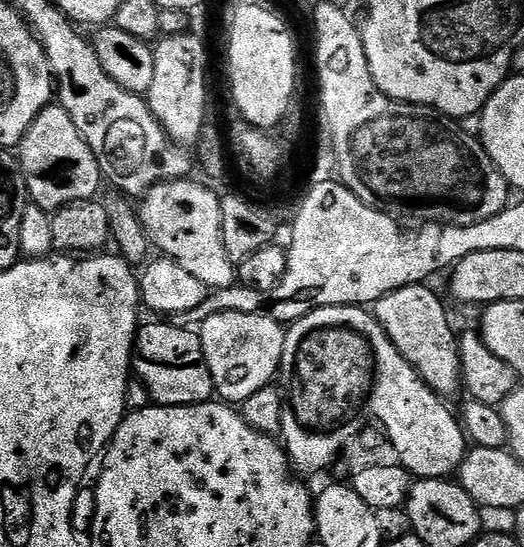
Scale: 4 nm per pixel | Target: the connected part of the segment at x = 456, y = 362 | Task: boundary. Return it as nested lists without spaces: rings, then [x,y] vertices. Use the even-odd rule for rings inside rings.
[[[428,284],[408,285],[399,291],[380,297],[371,312],[383,327],[383,331],[395,343],[399,355],[411,363],[411,367],[442,398],[449,396],[463,385],[461,375],[461,351],[458,336],[449,322],[449,313]]]

